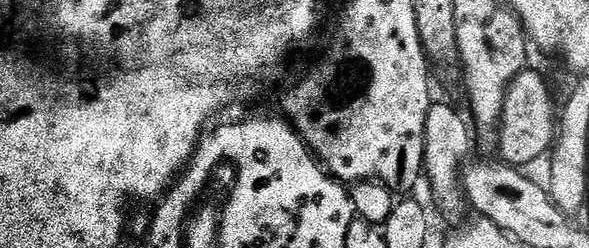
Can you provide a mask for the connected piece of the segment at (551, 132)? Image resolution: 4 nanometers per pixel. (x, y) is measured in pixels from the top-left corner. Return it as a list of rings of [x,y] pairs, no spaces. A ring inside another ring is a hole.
[[[529,67],[520,73],[508,87],[504,100],[504,113],[500,117],[500,153],[513,167],[532,165],[540,156],[553,148],[558,132],[558,109],[552,106],[552,93],[540,73]]]

